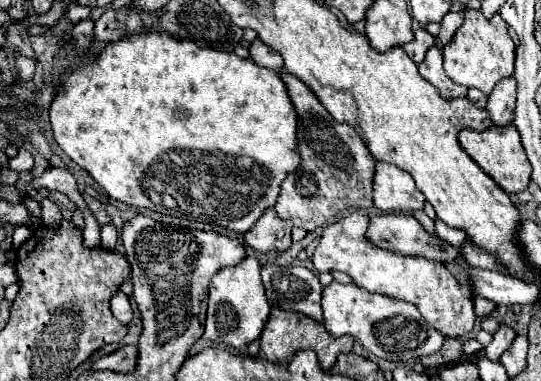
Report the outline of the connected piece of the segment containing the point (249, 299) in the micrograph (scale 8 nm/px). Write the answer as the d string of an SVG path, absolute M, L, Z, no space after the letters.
M246 257L236 267L226 267L218 271L210 281L208 295L208 317L202 339L218 341L236 351L244 349L252 341L256 341L268 321L270 305L264 295L264 287L260 281L260 263L256 257Z

